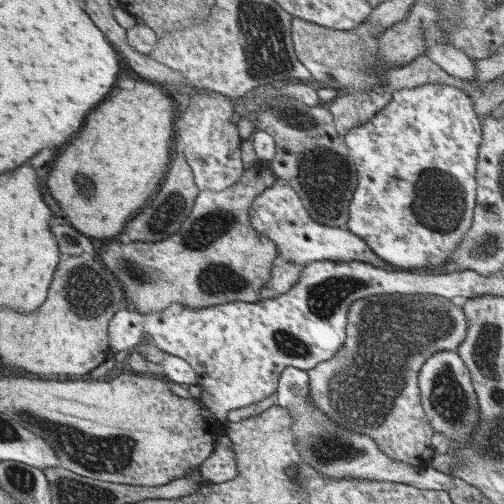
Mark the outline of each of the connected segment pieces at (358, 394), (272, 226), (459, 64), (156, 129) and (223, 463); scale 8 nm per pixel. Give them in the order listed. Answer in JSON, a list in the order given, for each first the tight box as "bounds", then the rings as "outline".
[{"bounds":[309,294,467,466],"outline":[[[377,294],[356,300],[349,309],[348,339],[344,347],[333,359],[309,371],[312,402],[345,428],[372,437],[380,451],[388,456],[412,466],[425,466],[433,454],[429,440],[434,430],[420,401],[417,373],[431,353],[454,351],[461,344],[467,332],[463,311],[449,299],[435,294],[419,301],[411,295]]]},{"bounds":[251,178,396,270],"outline":[[[277,178],[275,184],[264,190],[252,204],[251,222],[253,226],[261,234],[277,243],[281,256],[297,264],[305,264],[305,266],[321,260],[341,259],[366,261],[369,264],[381,266],[381,268],[396,270],[394,266],[377,258],[361,237],[352,231],[344,227],[330,227],[313,220],[302,202],[303,199],[288,180]]]},{"bounds":[424,41,476,84],"outline":[[[438,41],[424,52],[426,57],[430,57],[449,76],[459,78],[463,82],[476,84],[475,67],[471,59],[457,47]]]},{"bounds":[47,82,175,238],"outline":[[[137,82],[133,90],[121,90],[121,94],[111,96],[101,104],[101,108],[91,112],[89,124],[85,124],[81,136],[75,138],[73,144],[69,144],[67,150],[57,158],[55,168],[51,170],[53,178],[49,174],[47,186],[51,188],[51,194],[61,204],[61,208],[67,212],[71,224],[79,224],[77,230],[83,230],[83,234],[93,238],[113,238],[123,232],[125,224],[135,216],[135,212],[143,208],[149,198],[159,190],[159,182],[169,170],[165,166],[171,164],[171,144],[175,136],[173,100],[163,94],[161,87]]]},{"bounds":[200,435,237,484],"outline":[[[227,435],[217,439],[216,450],[201,465],[200,470],[213,483],[229,484],[237,476],[237,460]]]}]

